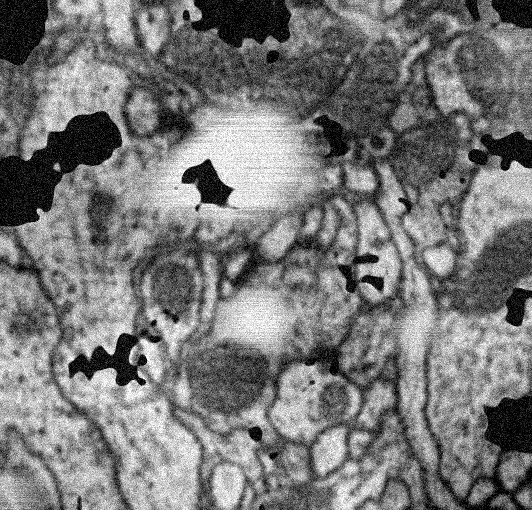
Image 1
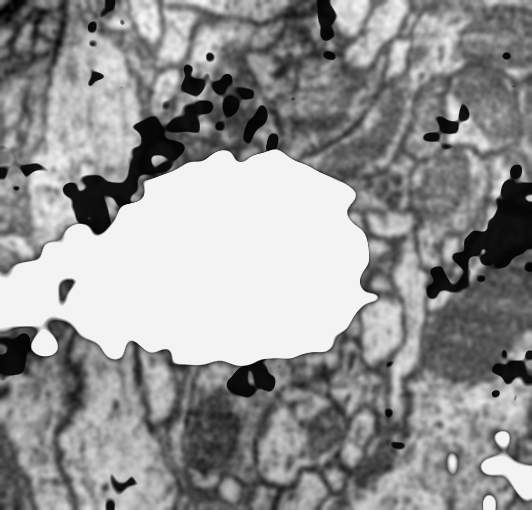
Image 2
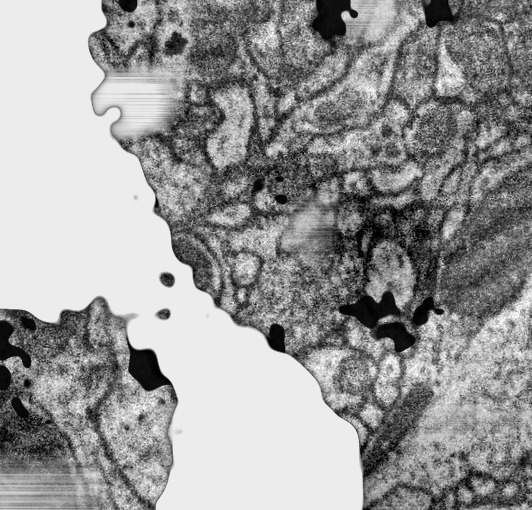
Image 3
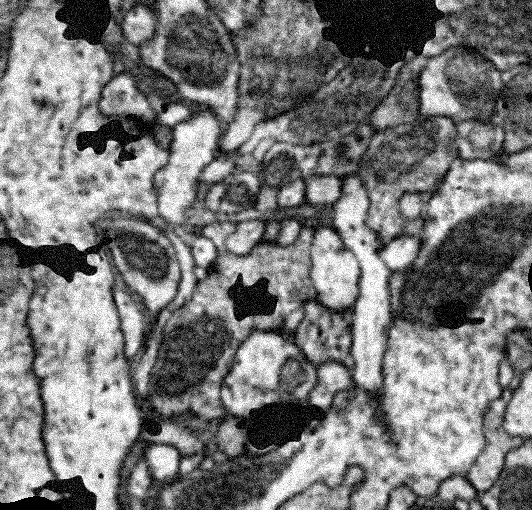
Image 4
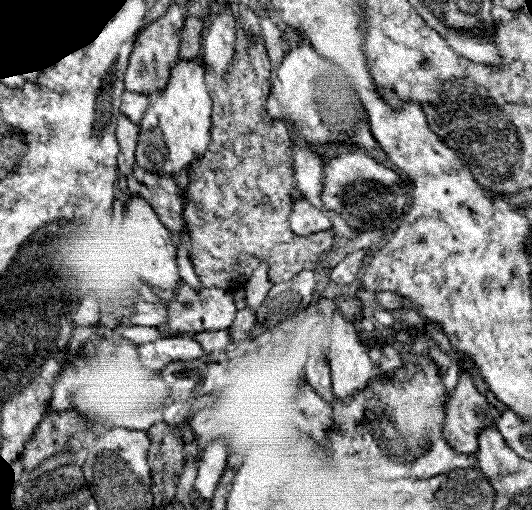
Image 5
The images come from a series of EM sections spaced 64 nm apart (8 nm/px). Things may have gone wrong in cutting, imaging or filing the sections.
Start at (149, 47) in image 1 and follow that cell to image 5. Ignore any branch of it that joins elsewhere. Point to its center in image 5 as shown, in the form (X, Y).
(449, 370)

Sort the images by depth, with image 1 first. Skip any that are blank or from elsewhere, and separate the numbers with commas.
1, 4, 2, 3, 5

